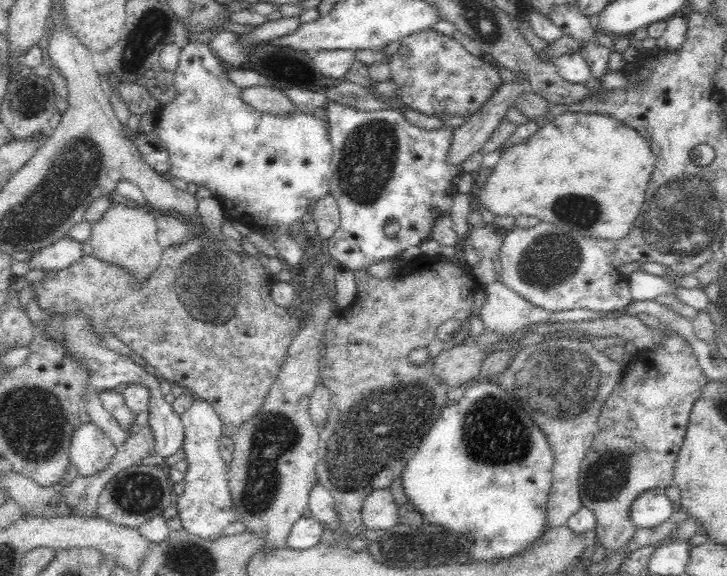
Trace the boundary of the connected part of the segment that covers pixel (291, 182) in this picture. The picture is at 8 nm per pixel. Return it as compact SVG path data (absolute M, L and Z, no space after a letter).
M188 41L187 44L181 48L178 68L175 70L174 86L176 87L174 100L168 102L168 104L161 105L155 113L156 129L154 132L158 135L160 142L169 152L170 166L166 175L168 177L180 178L188 182L193 182L198 186L204 185L206 188L210 189L221 203L224 214L245 231L261 232L269 230L272 232L276 230L278 238L274 240L273 246L278 250L278 258L283 263L297 267L303 253L299 245L294 241L294 235L287 236L287 233L293 233L290 230L290 226L302 219L302 217L309 212L308 206L310 200L320 200L323 196L330 193L330 181L333 175L331 171L333 148L329 137L329 124L314 116L314 112L301 113L300 111L296 111L290 113L288 117L284 117L282 115L270 116L268 113L260 112L252 108L242 100L241 92L243 88L236 86L227 77L226 65L212 52L210 45L205 43L191 43Z

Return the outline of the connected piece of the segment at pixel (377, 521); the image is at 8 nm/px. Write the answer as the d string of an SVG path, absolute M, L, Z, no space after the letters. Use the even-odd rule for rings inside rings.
M388 488L376 489L363 501L362 522L365 528L389 529L398 523L399 507Z

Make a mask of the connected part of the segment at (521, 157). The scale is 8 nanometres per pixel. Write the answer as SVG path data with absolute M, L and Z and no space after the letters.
M566 111L564 114L554 117L552 121L538 127L529 139L525 139L523 142L504 149L501 152L499 161L493 168L493 172L487 178L485 185L481 189L475 187L472 194L475 199L481 202L480 206L483 206L481 210L487 208L496 217L512 216L516 218L518 216L534 216L540 222L548 222L559 226L563 231L578 232L579 234L588 235L597 240L610 240L617 244L622 238L626 238L626 235L630 234L630 230L634 228L634 222L636 222L636 216L638 216L641 204L644 202L644 192L648 188L647 184L649 183L655 164L656 155L651 151L646 139L638 131L616 120L612 115Z

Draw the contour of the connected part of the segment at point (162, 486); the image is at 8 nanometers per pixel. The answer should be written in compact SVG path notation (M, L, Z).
M134 465L115 474L105 485L98 502L98 517L114 523L137 529L148 519L162 515L175 501L175 482L158 465Z

